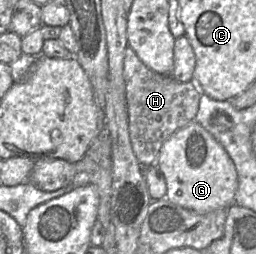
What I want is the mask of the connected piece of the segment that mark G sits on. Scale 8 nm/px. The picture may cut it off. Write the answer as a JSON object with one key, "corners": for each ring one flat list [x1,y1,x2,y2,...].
{"corners":[[192,121,177,130,162,145,157,167,163,173,166,199,197,214,228,209,234,204,238,176,233,161,224,148,200,124]]}

